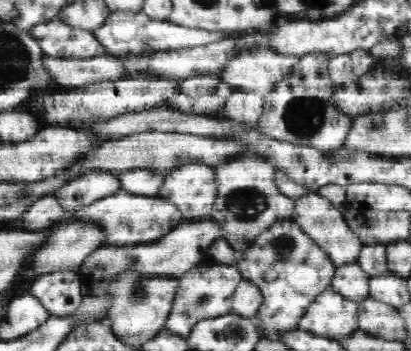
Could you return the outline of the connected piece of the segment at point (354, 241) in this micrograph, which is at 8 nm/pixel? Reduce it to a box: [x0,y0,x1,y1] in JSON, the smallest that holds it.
[290,192,364,267]

